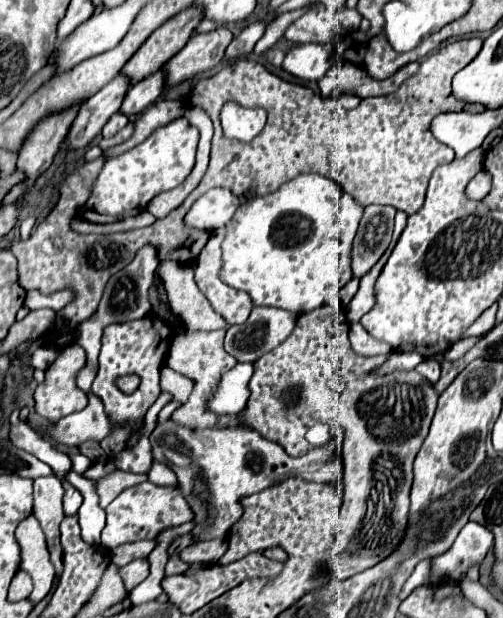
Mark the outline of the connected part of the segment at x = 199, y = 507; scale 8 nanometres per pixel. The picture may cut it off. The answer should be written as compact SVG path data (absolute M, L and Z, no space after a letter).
M164 421L152 431L150 441L154 459L166 463L176 473L178 485L196 515L196 527L192 533L198 535L200 541L226 537L230 527L244 513L242 499L282 481L282 477L328 483L336 487L340 499L343 497L343 463L340 457L344 441L342 429L338 429L338 435L334 435L326 445L316 447L298 458L288 457L280 445L246 427L188 429L178 427L174 421Z

